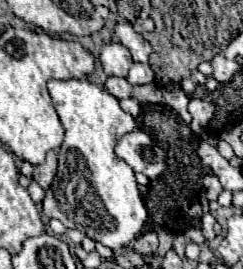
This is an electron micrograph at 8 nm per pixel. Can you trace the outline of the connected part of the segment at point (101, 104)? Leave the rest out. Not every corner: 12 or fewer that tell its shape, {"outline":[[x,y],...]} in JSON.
{"outline":[[50,81],[66,129],[42,211],[120,251],[148,219],[114,153],[136,121],[90,81]]}

